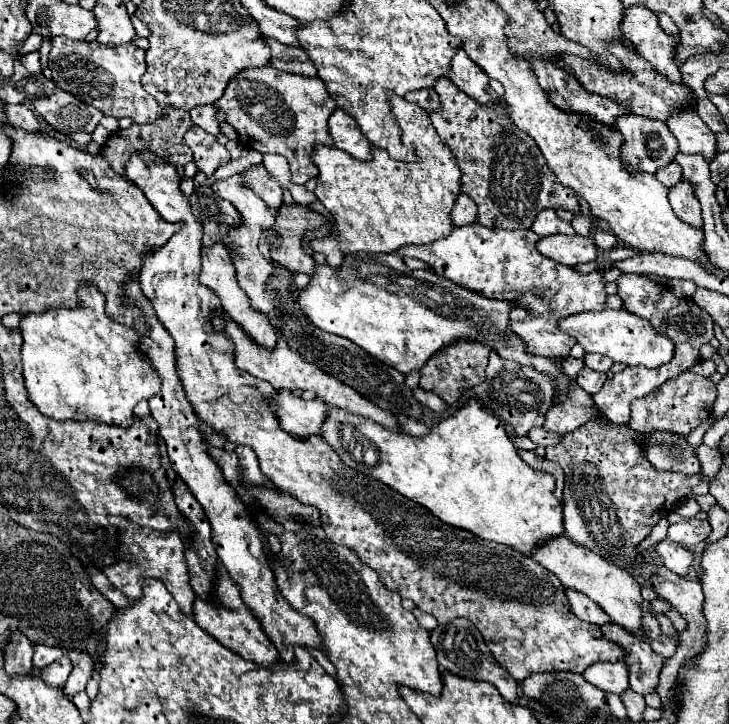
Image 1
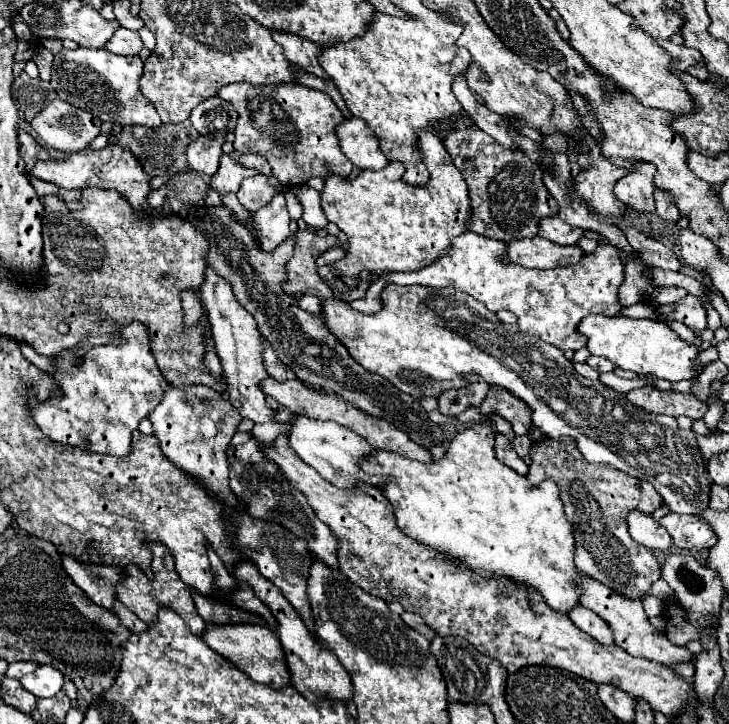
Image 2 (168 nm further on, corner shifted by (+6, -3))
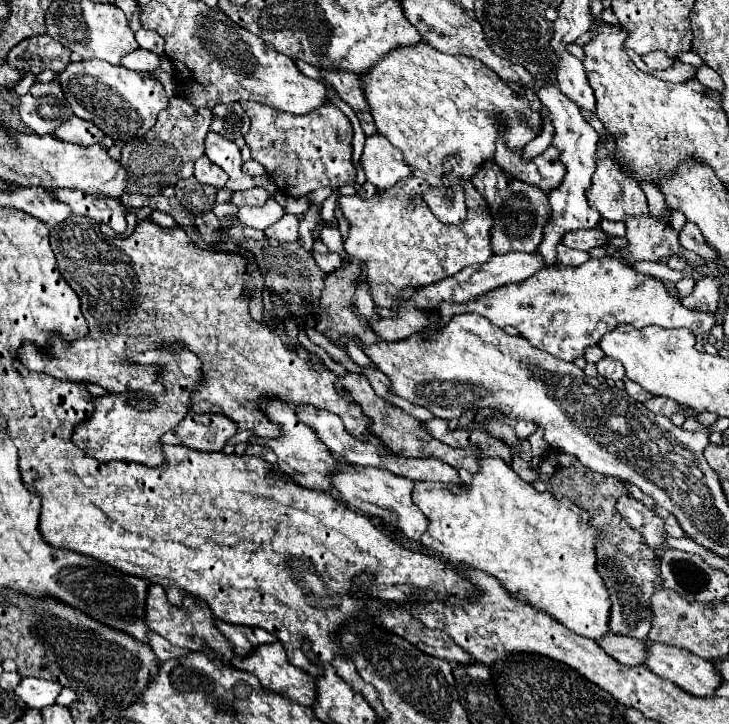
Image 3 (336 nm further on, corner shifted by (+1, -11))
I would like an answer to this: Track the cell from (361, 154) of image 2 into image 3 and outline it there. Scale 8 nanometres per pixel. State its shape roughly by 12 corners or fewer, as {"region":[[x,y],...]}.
{"region":[[383,135],[367,137],[361,163],[377,189],[411,175]]}

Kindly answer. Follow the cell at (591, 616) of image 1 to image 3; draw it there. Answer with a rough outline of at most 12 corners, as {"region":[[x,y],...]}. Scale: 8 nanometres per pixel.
{"region":[[611,633],[603,647],[619,663],[643,665],[647,645]]}

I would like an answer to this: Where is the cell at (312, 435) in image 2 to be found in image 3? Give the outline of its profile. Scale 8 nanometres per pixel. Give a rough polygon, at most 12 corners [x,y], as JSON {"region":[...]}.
{"region":[[343,463],[337,495],[419,541],[429,519],[413,503],[413,481]]}

